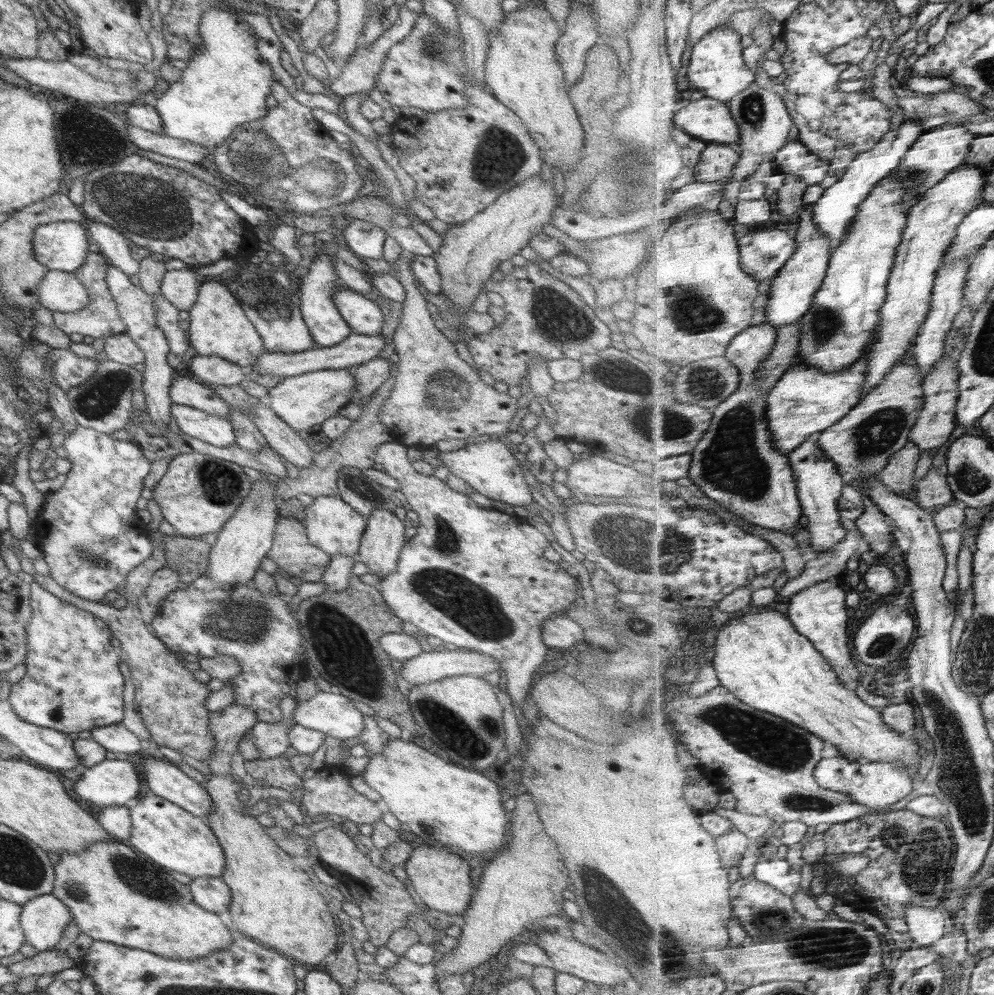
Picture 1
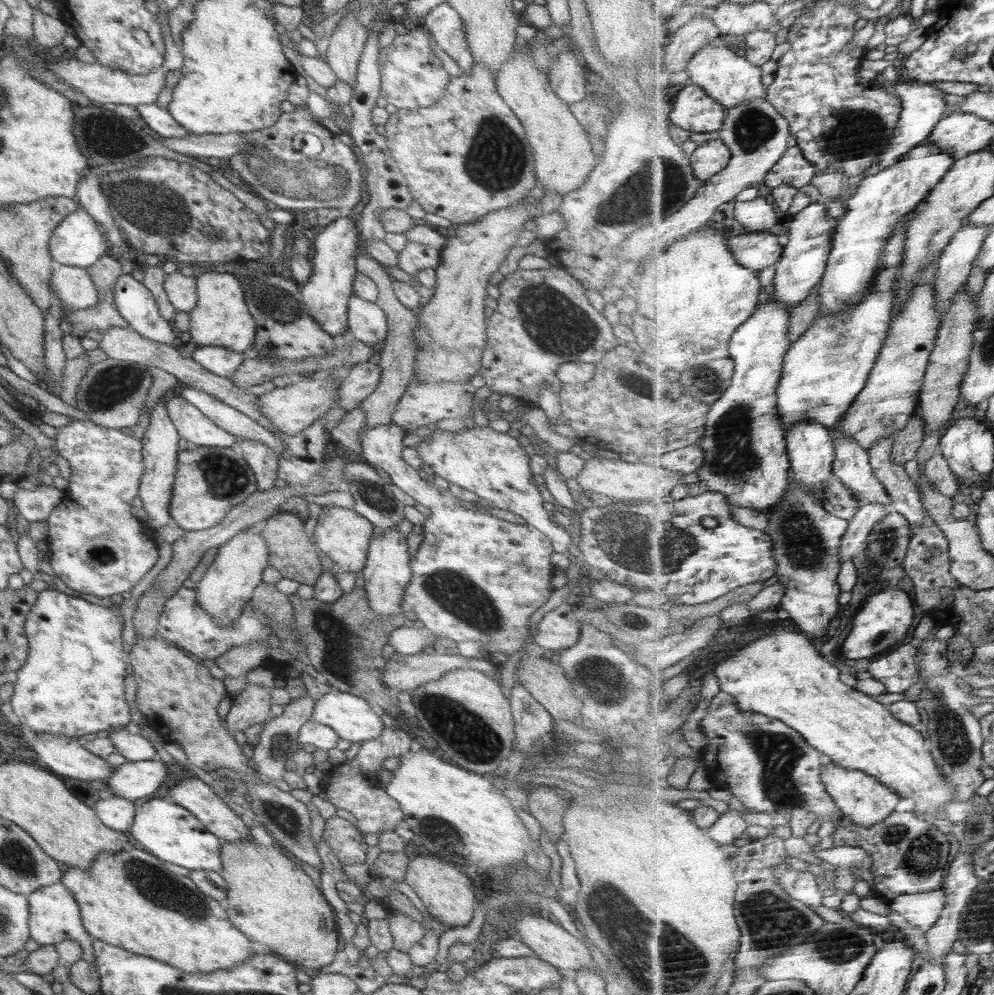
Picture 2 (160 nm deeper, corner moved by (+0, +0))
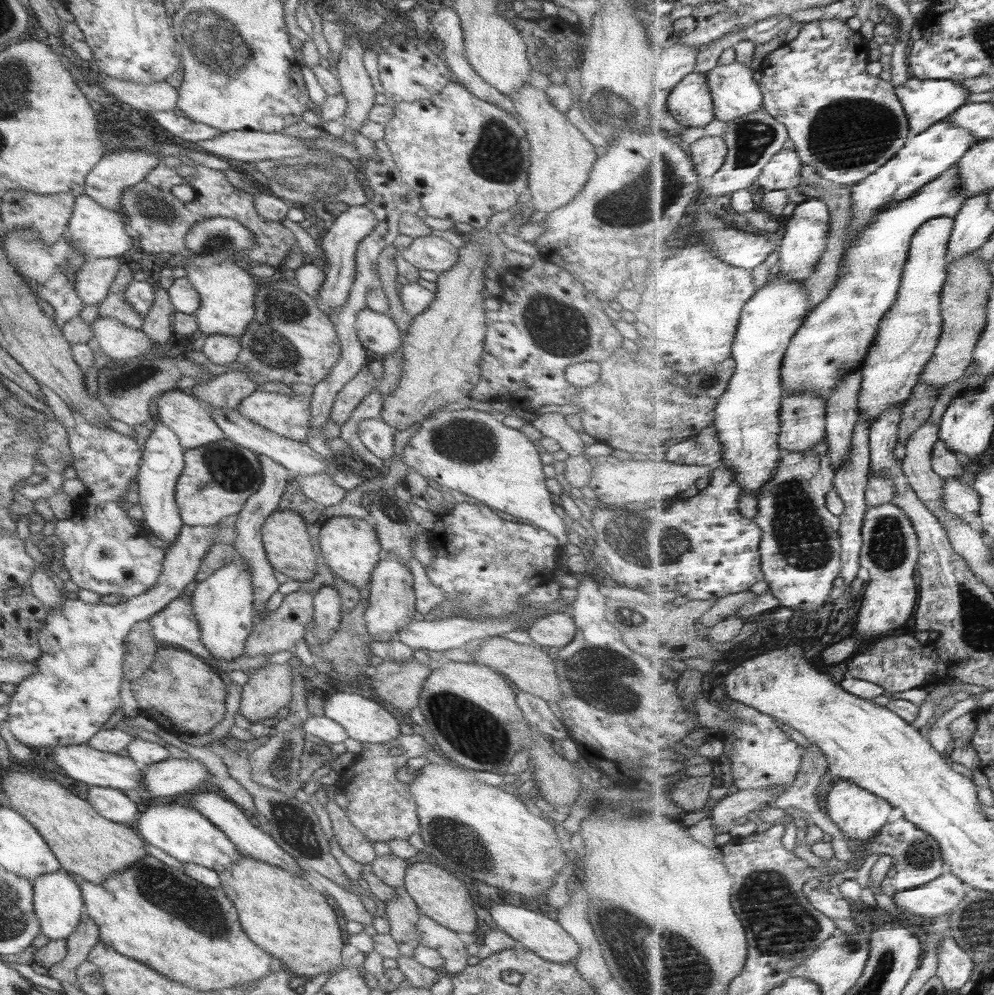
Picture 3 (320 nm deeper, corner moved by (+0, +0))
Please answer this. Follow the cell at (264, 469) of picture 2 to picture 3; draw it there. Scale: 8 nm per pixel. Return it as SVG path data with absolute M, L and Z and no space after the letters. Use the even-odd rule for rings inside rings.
M258 456L262 472L262 483L250 494L236 514L234 522L234 554L229 563L211 573L193 588L189 603L195 623L199 627L199 641L213 660L229 662L243 653L247 635L254 626L254 616L261 615L267 599L280 585L273 577L273 568L267 563L260 537L260 528L267 515L276 510L290 476L280 464L266 456Z

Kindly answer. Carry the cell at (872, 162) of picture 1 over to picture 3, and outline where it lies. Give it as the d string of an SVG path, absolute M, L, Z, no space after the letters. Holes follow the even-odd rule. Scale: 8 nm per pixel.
M912 77L905 85L896 88L896 94L903 104L903 108L908 116L909 136L917 136L927 132L941 122L949 119L961 106L964 106L969 100L969 90L953 80L920 80Z

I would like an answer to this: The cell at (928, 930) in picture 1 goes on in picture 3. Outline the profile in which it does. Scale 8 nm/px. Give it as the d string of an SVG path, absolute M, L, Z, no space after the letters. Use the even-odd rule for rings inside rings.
M943 873L939 878L913 890L902 890L892 896L905 918L914 922L933 920L950 915L965 900L965 883L954 873Z

